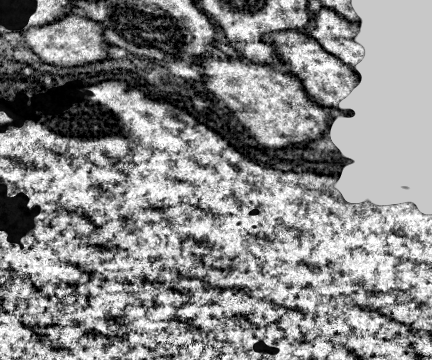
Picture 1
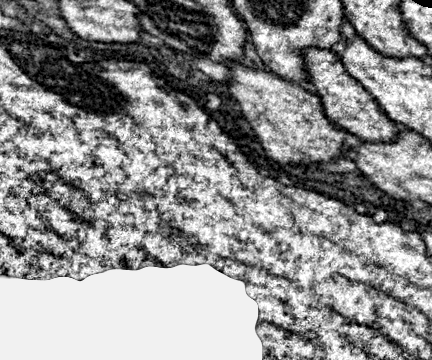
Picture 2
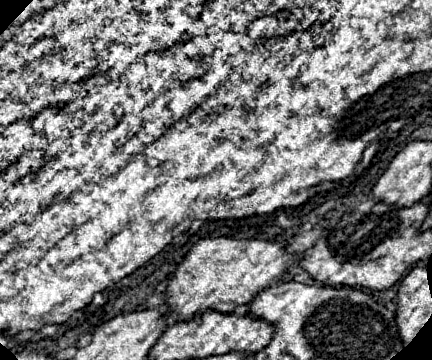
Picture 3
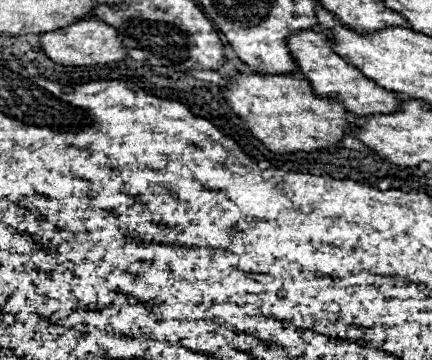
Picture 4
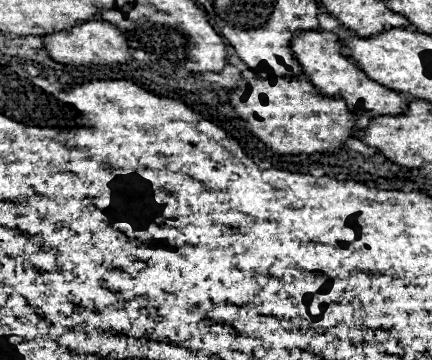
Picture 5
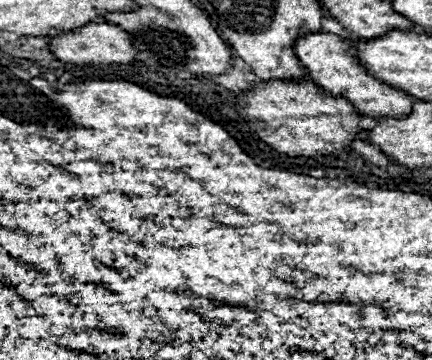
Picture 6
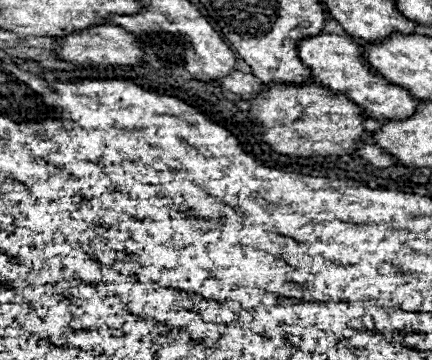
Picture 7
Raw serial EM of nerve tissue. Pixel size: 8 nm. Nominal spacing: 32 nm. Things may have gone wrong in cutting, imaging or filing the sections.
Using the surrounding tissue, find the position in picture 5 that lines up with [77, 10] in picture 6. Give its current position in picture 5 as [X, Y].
[77, 10]

